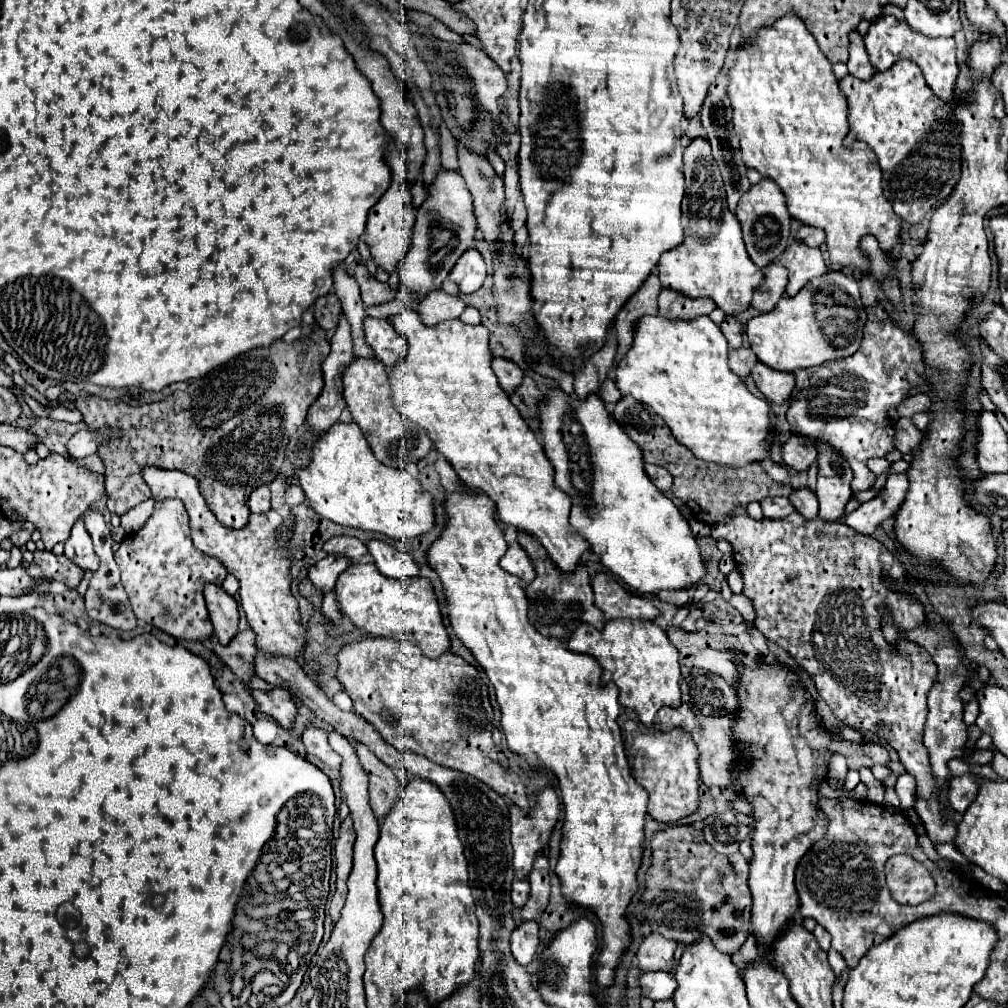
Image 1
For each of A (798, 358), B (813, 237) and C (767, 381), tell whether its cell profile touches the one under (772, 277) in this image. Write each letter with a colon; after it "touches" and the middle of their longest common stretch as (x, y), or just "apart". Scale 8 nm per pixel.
A: touches (774, 305)
B: apart
C: apart

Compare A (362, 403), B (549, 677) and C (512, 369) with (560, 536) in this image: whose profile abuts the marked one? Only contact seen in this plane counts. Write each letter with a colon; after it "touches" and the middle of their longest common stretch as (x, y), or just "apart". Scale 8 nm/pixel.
A: touches (392, 398)
B: touches (491, 501)
C: touches (497, 378)

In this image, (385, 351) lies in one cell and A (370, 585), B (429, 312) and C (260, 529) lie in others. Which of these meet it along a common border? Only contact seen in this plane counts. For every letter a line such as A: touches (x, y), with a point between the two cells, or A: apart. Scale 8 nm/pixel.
A: apart
B: apart
C: apart

